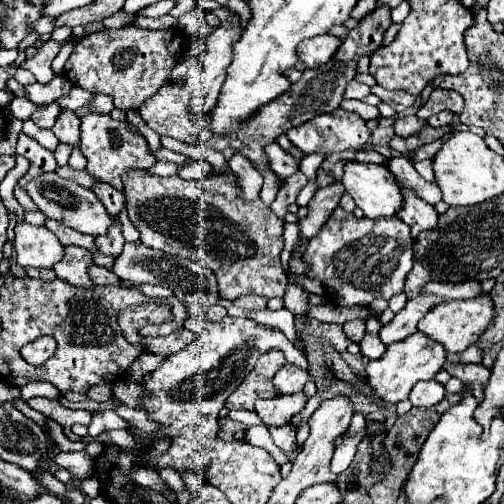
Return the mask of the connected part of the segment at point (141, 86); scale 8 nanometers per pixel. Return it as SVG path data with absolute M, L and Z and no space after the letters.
M138 26L104 28L76 42L66 62L66 76L80 88L94 94L110 94L118 110L138 108L170 82L170 72L184 52L178 30L144 30Z

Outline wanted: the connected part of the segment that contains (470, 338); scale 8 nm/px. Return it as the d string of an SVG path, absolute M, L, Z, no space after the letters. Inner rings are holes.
M476 296L472 300L452 300L434 306L426 314L426 318L418 322L418 332L442 344L446 352L464 352L470 344L474 344L484 334L492 318L494 318L494 302L490 296Z

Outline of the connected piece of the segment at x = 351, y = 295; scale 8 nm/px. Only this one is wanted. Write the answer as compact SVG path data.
M338 206L324 224L324 228L318 232L318 236L310 240L304 258L312 264L308 276L320 280L326 286L328 294L334 298L334 302L338 302L340 306L368 306L376 298L390 300L394 294L400 294L404 290L404 278L412 270L414 262L412 244L414 240L410 236L410 230L400 218L356 218L354 214L348 214Z

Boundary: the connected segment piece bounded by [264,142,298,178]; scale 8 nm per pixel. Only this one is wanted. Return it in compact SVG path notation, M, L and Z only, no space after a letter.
M276 142L264 146L264 152L266 152L266 158L268 158L270 170L276 172L280 178L286 178L286 176L296 172L298 162L288 152L284 152L280 146L276 146Z

